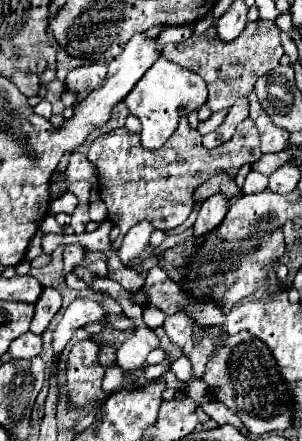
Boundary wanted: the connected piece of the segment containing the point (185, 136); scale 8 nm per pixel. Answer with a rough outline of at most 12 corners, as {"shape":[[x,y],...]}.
{"shape":[[180,109],[158,150],[126,128],[88,152],[108,220],[180,226],[194,190],[262,156],[256,124],[208,150]]}

